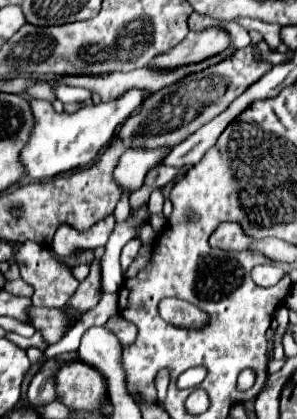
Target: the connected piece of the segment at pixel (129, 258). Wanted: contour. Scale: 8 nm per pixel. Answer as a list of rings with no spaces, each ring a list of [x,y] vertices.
[[[134,238],[130,240],[124,246],[123,252],[121,255],[123,272],[126,272],[128,267],[131,265],[132,261],[134,261],[141,246],[142,246],[141,241],[138,238]]]

